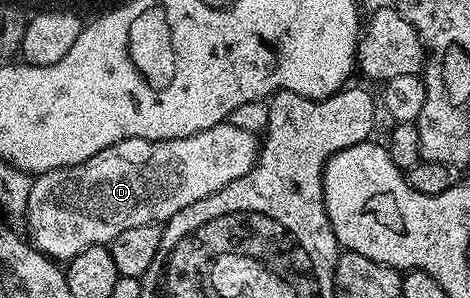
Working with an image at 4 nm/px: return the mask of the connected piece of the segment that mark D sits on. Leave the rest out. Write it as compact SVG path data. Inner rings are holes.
M222 123L183 139L154 141L142 149L137 161L128 161L111 148L83 163L36 174L23 216L33 248L58 263L68 263L87 247L108 246L127 227L167 222L183 207L247 175L257 161L259 141L252 132Z

